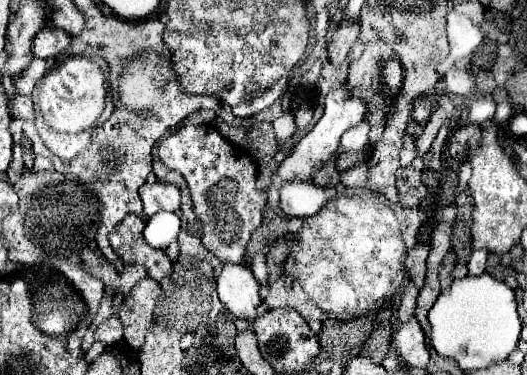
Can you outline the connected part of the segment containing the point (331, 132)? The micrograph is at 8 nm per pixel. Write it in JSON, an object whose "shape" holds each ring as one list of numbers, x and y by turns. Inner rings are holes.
{"shape":[[338,85,326,95,322,119,312,127,312,131,308,135,304,135,298,141,298,145,290,151,290,155,280,163,278,171,272,175,272,183,266,189,268,201,266,201,266,207,264,207,264,221,268,221,268,213,276,213,276,215,282,213,282,209,280,209,280,187,288,181,312,181,314,171,320,169,326,161,330,161,338,153,342,133,348,131,350,127,358,125,364,119,364,113,366,113,364,101,358,97,358,93,346,89,346,85]]}

